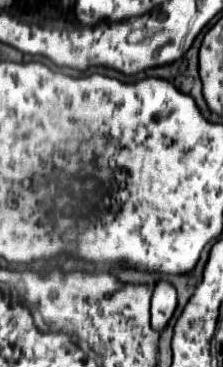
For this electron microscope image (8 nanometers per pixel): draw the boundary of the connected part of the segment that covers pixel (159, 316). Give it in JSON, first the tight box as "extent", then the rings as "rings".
{"extent":[151,281,177,331],"rings":[[[167,281],[157,283],[151,297],[151,327],[155,331],[163,331],[167,321],[173,317],[175,307],[177,307],[177,293],[173,285],[169,285]]]}

